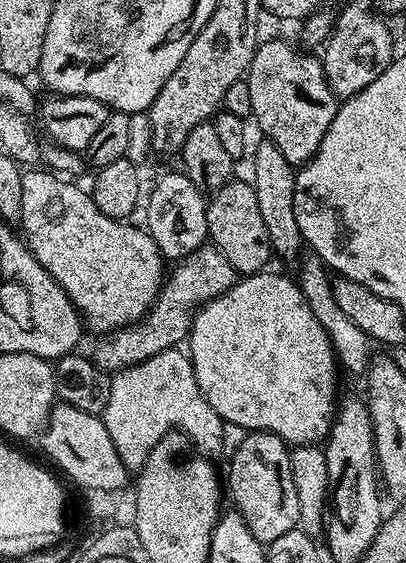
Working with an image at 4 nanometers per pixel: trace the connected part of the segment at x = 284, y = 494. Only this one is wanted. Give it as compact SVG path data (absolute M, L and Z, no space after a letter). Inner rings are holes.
M249 431L243 436L245 439L236 447L232 460L226 471L226 491L232 495L233 506L246 521L250 533L262 544L270 544L282 534L295 530L299 526L300 506L298 493L294 489L294 473L290 473L290 447L272 431Z

